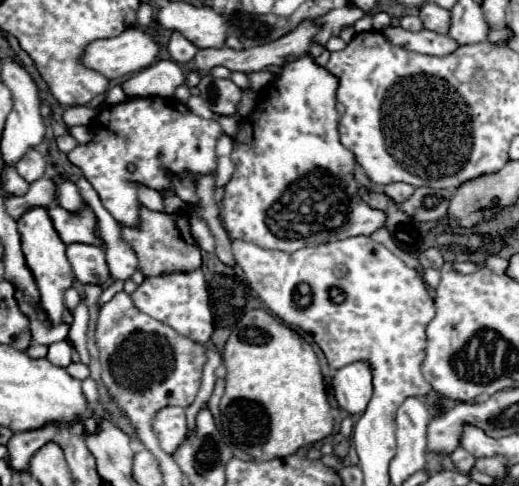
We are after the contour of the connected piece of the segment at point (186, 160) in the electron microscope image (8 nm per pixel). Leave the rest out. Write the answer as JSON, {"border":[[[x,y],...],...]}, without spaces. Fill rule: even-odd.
{"border":[[[161,96],[133,98],[115,106],[103,106],[97,118],[89,124],[93,142],[77,146],[69,154],[69,160],[91,180],[103,206],[117,222],[125,226],[139,224],[139,200],[133,182],[141,182],[161,192],[171,186],[163,168],[169,168],[183,180],[191,174],[213,174],[217,166],[215,144],[221,136],[221,126],[213,120],[199,118],[185,108],[187,106],[179,100]],[[129,164],[135,166],[133,172],[127,170]]]}

